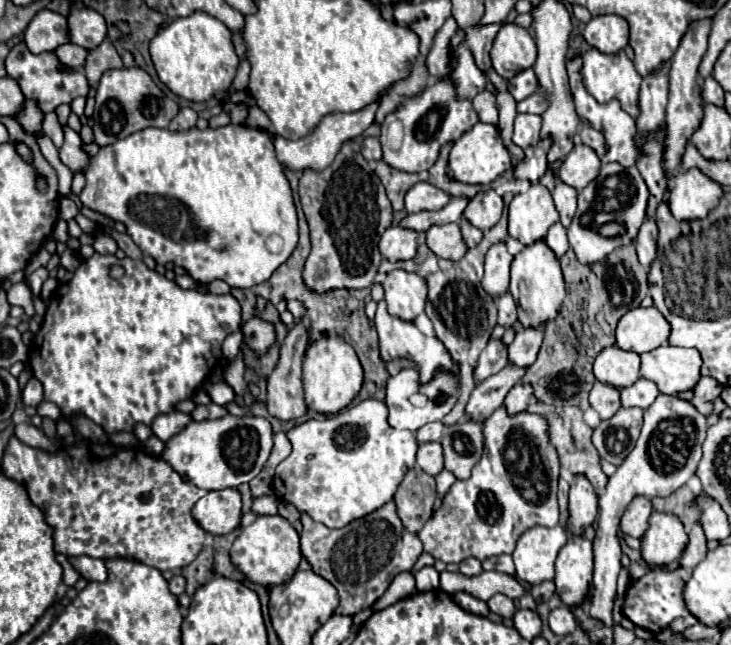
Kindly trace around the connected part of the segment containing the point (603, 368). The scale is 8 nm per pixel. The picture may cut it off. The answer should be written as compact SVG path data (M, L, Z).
M608 346L594 360L594 376L598 382L622 390L640 378L640 356Z

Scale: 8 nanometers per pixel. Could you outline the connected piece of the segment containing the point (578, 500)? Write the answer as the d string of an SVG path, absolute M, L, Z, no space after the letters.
M584 474L574 476L574 482L570 486L568 506L570 506L568 530L574 534L582 534L582 530L590 526L598 514L598 496L592 490L588 478L584 478Z

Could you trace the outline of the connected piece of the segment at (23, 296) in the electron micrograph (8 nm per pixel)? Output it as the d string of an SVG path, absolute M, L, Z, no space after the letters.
M27 282L12 284L12 288L6 292L6 296L8 296L11 306L20 306L29 318L34 316L35 308Z

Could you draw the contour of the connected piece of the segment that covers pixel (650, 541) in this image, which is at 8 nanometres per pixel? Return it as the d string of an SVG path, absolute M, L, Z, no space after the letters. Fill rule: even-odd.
M654 512L650 530L642 536L642 556L648 566L662 566L678 560L688 544L688 532L674 514Z

